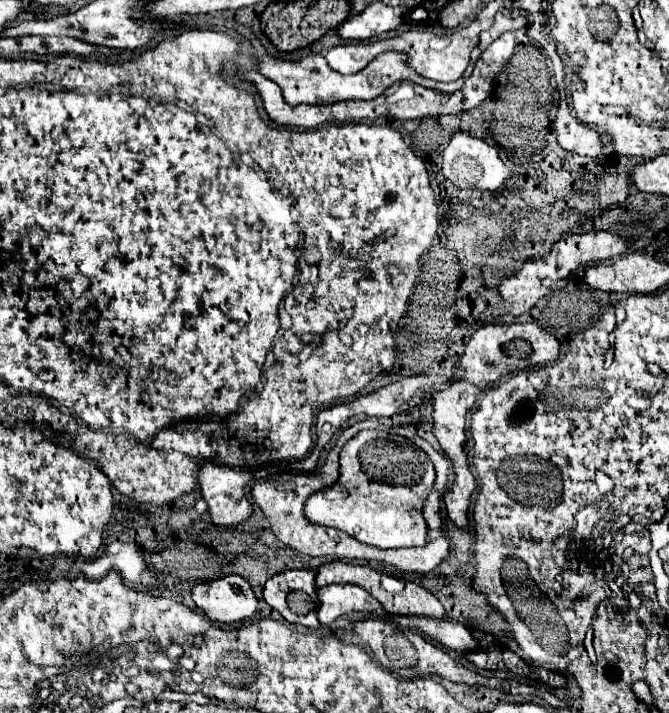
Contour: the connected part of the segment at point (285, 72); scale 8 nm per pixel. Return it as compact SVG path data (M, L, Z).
M384 52L384 54L376 56L364 70L360 70L352 76L342 76L342 74L332 72L332 68L328 68L328 64L324 62L324 58L320 54L312 54L312 56L306 56L306 58L296 60L296 62L278 60L278 58L270 58L270 56L258 56L258 72L282 88L282 96L290 106L334 104L340 100L372 100L372 98L378 98L392 84L404 82L404 80L420 84L424 88L448 92L448 94L460 90L464 84L464 78L450 82L450 84L420 78L414 70L408 70L408 66L404 66L404 54L396 54L396 52Z

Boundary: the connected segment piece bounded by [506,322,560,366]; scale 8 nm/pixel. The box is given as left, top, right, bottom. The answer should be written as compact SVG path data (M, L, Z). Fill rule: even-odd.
M536 322L512 324L508 326L506 336L508 340L514 340L514 338L528 340L528 344L532 346L532 354L528 356L528 366L552 362L560 354L560 342L554 336L550 336L544 328L540 328Z

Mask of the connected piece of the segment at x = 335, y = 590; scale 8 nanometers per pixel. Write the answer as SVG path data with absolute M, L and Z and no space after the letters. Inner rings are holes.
M330 584L316 590L320 606L318 606L318 620L320 624L332 624L342 614L352 612L374 612L376 608L370 606L370 594L354 584Z

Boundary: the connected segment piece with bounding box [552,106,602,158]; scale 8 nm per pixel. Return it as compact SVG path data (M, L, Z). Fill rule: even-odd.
M558 106L556 118L552 122L552 128L556 132L558 144L566 152L576 152L580 156L600 156L602 152L602 142L596 130L586 128L580 124L566 106Z

